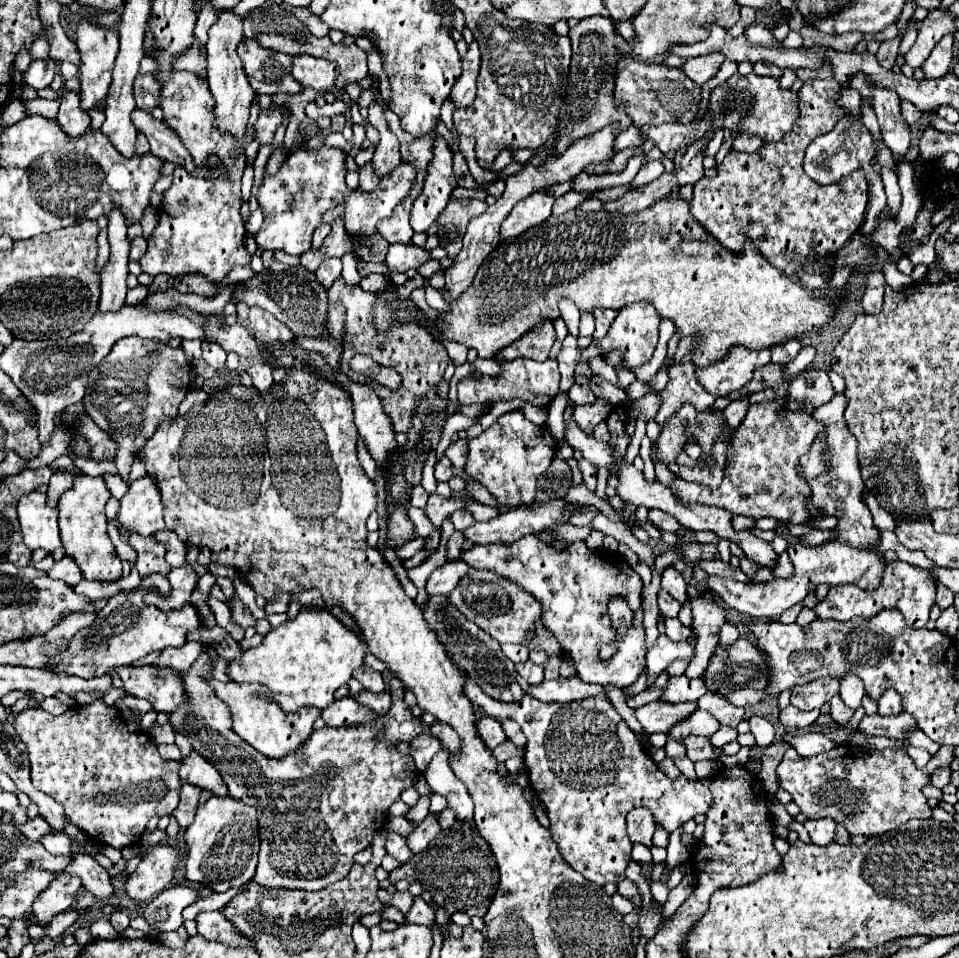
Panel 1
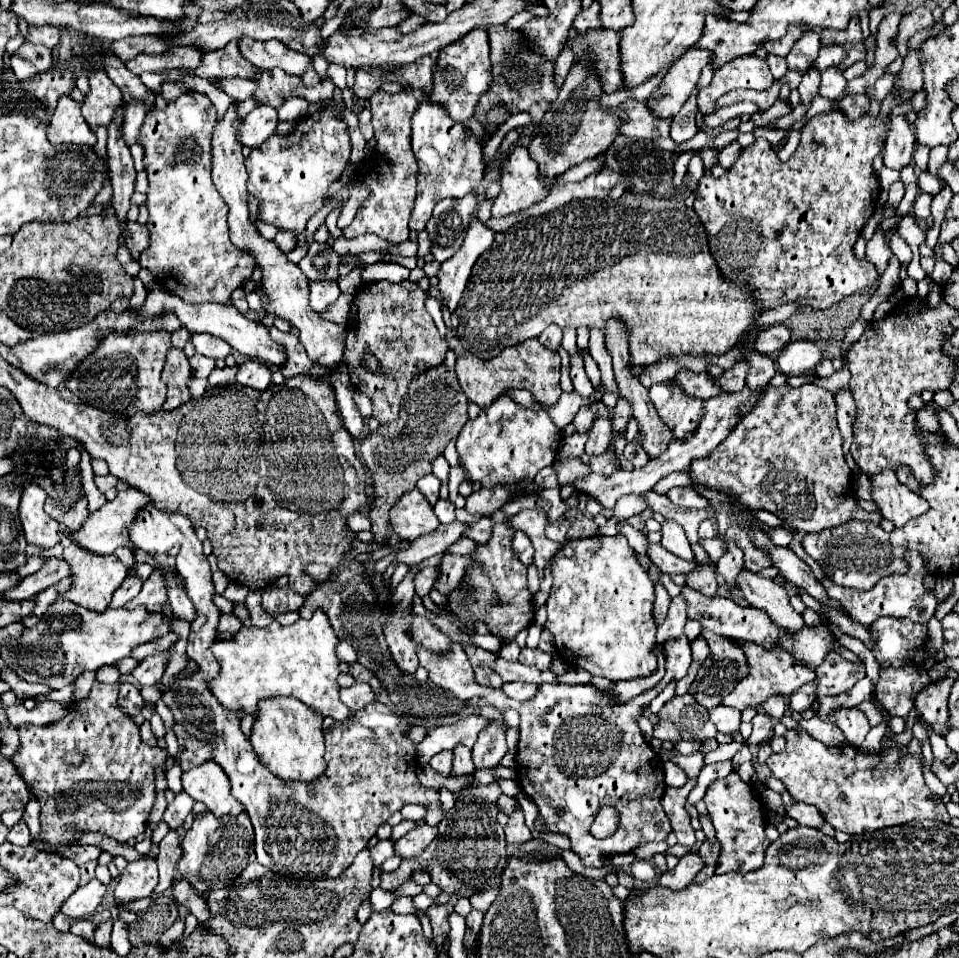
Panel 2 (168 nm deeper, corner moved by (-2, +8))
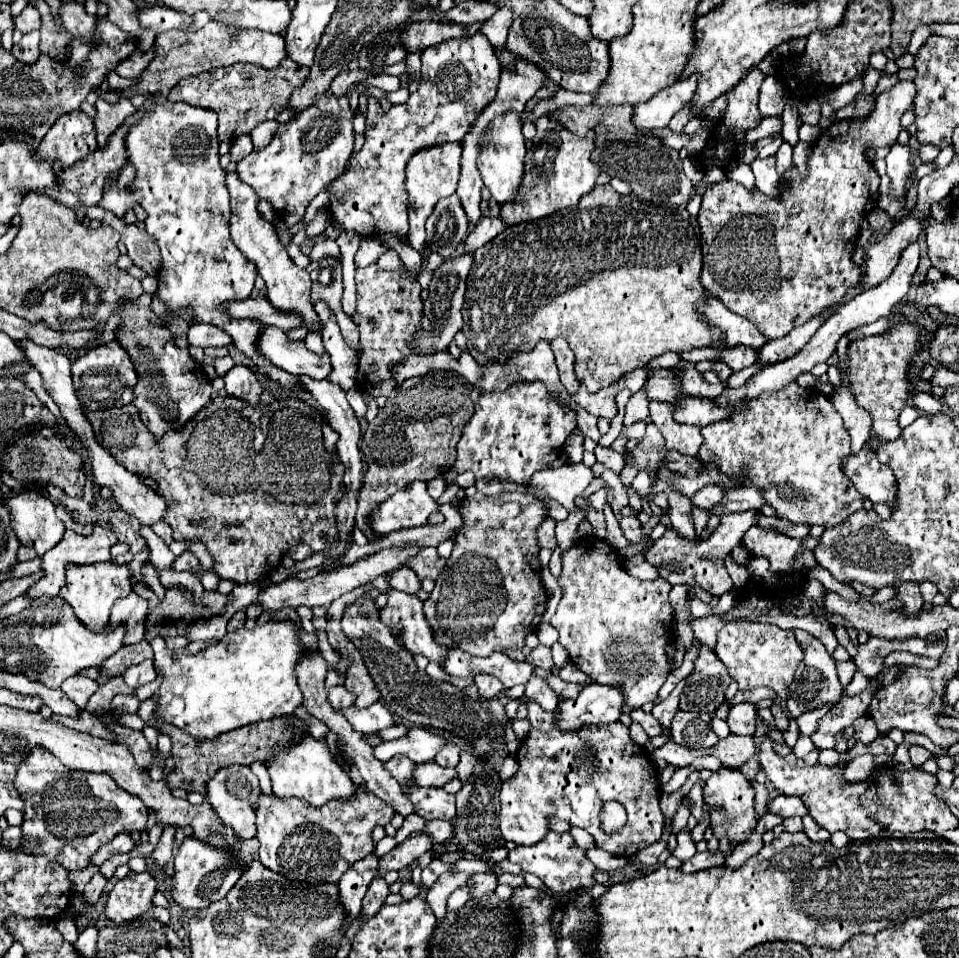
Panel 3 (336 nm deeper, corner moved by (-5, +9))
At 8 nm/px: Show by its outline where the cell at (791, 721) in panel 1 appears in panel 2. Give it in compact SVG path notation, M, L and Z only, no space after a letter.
M774 695L772 699L760 703L760 709L764 713L768 713L772 719L780 719L784 715L784 697L782 695Z

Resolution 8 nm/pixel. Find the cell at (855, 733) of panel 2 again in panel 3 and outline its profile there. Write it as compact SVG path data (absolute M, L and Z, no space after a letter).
M823 704L823 706L819 706L819 710L807 710L807 714L801 714L801 716L797 718L799 732L801 732L803 736L811 736L811 734L817 730L821 718L827 716L835 706L837 706L837 704Z

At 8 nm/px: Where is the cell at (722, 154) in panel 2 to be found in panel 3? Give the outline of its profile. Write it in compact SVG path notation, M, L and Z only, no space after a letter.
M763 138L763 140L757 140L757 144L755 144L757 158L767 158L767 156L775 154L781 144L783 144L781 138Z

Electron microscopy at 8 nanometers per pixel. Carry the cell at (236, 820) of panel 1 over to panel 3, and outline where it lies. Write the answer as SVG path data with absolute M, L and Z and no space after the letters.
M187 836L179 846L179 854L175 856L175 878L171 882L171 894L175 902L183 908L203 908L213 900L223 898L245 870L236 855L231 855L233 849L227 842L225 846L217 848L201 838Z

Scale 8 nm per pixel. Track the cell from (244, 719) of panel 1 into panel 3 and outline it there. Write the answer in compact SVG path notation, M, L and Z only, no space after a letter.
M305 734L297 744L277 744L273 748L273 754L267 758L267 772L273 782L273 794L279 794L281 798L299 796L313 806L323 806L333 798L349 798L351 794L355 794L355 784L351 782L347 772L343 772L343 768L333 760L325 738L317 740L311 734Z

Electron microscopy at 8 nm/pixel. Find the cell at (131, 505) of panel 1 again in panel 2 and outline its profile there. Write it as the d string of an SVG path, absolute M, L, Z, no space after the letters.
M138 489L120 491L112 501L106 501L106 505L102 505L98 511L90 513L82 529L76 533L70 533L70 537L74 539L74 543L78 543L78 547L84 547L84 551L90 551L94 555L110 555L119 547L128 547L134 551L136 546L129 539L128 525L132 525L138 511L148 503L150 503L150 497Z

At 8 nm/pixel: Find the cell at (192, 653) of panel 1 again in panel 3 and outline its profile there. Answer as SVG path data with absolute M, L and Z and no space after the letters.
M145 660L137 666L129 666L125 672L123 672L123 678L129 686L137 688L137 686L143 686L147 682L153 682L157 678L157 672L155 672L155 666L153 666L153 660Z

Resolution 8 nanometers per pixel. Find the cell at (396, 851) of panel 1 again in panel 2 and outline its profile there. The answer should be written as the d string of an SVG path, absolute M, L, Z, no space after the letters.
M384 839L384 841L378 841L372 849L368 849L370 855L372 855L372 867L378 869L388 857L394 855L394 841L390 839Z

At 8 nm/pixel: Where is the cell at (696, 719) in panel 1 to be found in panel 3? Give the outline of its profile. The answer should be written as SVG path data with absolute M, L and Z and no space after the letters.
M735 704L727 714L727 724L733 734L753 736L755 734L755 706L753 704Z

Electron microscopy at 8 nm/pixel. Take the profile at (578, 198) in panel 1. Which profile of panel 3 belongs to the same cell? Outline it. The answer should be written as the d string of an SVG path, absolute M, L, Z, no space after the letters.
M481 216L479 222L475 224L475 228L471 230L469 238L467 238L467 244L465 244L465 252L469 250L477 250L481 248L485 242L493 240L497 234L501 234L503 230L507 230L509 226L505 222L501 222L501 218L487 218L487 216Z

